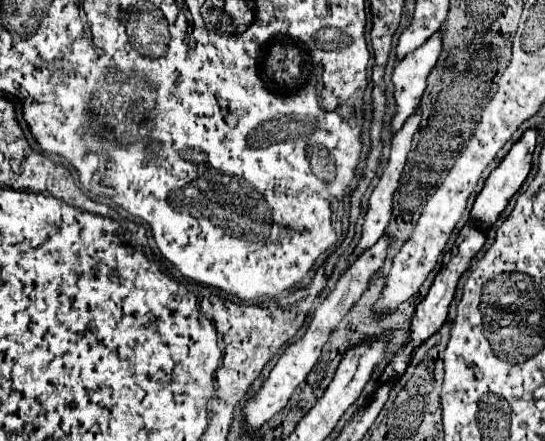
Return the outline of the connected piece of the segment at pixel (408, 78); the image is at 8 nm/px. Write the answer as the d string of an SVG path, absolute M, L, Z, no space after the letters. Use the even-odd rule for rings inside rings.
M441 31L433 35L423 47L409 53L393 71L393 97L395 113L391 117L391 133L397 133L403 123L417 111L421 95L425 91L425 81L435 67L441 53Z

